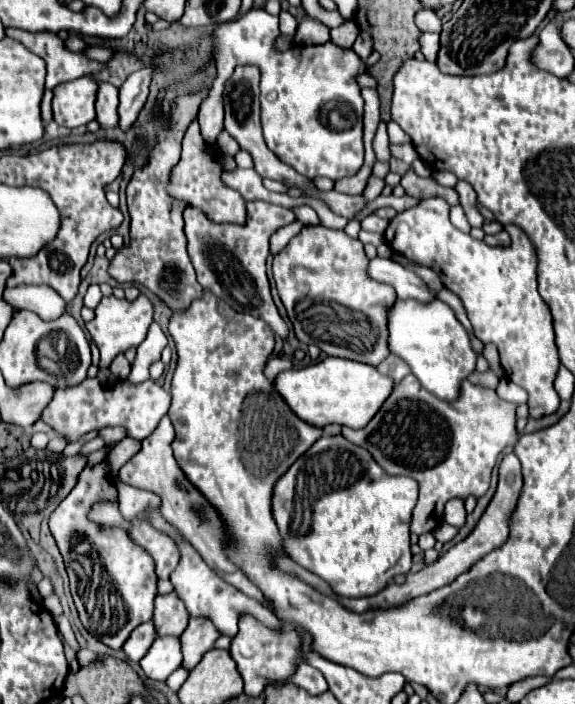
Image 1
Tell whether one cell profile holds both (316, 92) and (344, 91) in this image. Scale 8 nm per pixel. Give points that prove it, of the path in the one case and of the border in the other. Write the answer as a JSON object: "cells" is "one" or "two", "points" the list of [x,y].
{"cells":"one","points":[[330,91]]}

